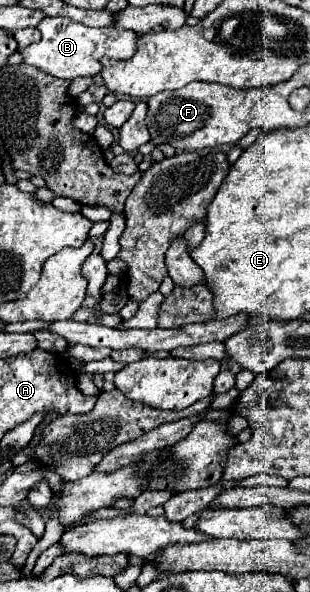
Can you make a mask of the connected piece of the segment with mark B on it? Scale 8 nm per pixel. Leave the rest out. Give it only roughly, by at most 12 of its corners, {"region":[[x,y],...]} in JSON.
{"region":[[44,18],[22,62],[56,78],[98,76],[140,34]]}

